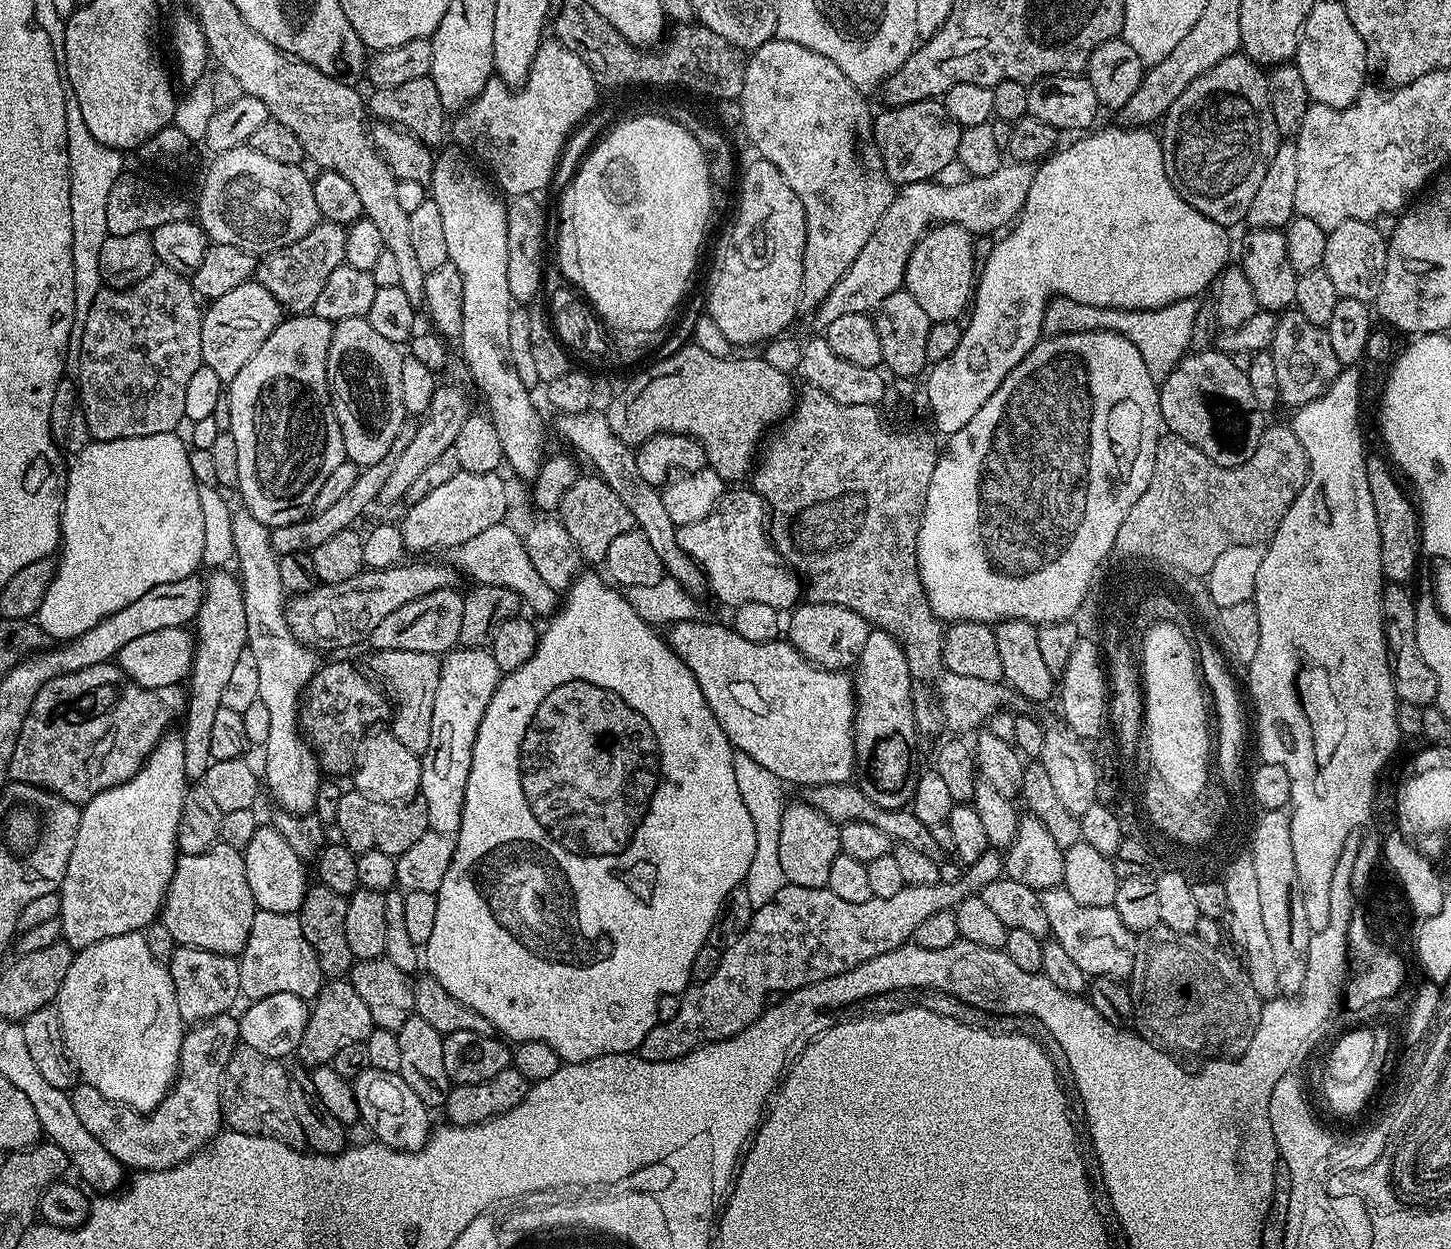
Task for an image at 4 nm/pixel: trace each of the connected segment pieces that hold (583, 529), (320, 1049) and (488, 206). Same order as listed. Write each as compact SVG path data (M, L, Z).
M595 474L577 475L574 486L566 492L566 498L562 498L558 509L558 518L566 526L566 532L580 552L581 561L597 566L603 565L606 558L606 550L614 538L620 534L633 531L634 517L632 512L622 503L622 498L610 490L610 486Z
M329 979L311 1005L298 1059L305 1066L327 1064L339 1057L347 1044L352 1044L355 1040L367 1041L373 1027L370 1010L366 1007L366 1002L362 1002L358 990L354 990L354 986L347 979Z
M448 147L439 149L432 165L430 196L438 202L438 210L442 210L448 259L456 266L458 274L462 274L464 329L458 337L460 352L473 382L480 387L488 403L486 412L492 417L494 430L498 430L504 464L512 467L514 475L531 482L540 473L540 466L546 459L544 420L528 393L531 392L529 385L518 378L518 370L512 368L510 358L510 314L514 301L510 294L510 281L506 278L508 210L497 189L472 169L473 161L463 160L465 149Z

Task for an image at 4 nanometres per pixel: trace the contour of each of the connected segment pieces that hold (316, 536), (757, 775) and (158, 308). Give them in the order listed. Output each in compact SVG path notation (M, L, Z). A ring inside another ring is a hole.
M404 419L402 426L398 426L398 434L394 434L394 442L390 442L390 450L386 450L386 454L382 458L378 458L378 462L363 465L358 478L354 478L354 486L350 486L350 494L338 498L338 502L334 502L334 506L330 506L327 510L321 512L312 512L298 522L290 522L290 526L278 526L271 529L272 548L276 551L277 557L286 554L298 554L299 552L311 554L315 548L322 546L322 542L334 538L334 534L342 534L342 530L353 527L357 523L355 520L372 503L377 503L380 500L382 486L386 486L386 478L390 478L390 473L394 470L398 458L402 458L406 446L410 446L410 441L414 439L416 425L417 421L415 419Z
M733 751L734 779L738 782L738 794L742 794L742 802L746 802L746 810L750 810L750 818L754 818L754 858L750 862L750 870L744 879L743 888L750 894L753 909L766 906L778 890L785 886L782 874L782 865L778 855L778 838L782 835L782 814L784 813L786 799L784 800L785 785L766 766L754 762L750 754Z
M158 266L150 274L146 274L146 278L142 278L137 284L131 284L128 288L101 287L100 293L96 295L86 314L78 361L78 369L80 368L80 380L78 379L80 406L78 411L85 416L86 426L92 440L121 440L146 434L176 432L179 429L178 426L182 424L186 410L186 386L190 383L190 378L194 378L194 370L198 370L204 362L202 358L201 315L202 304L195 290L192 289L191 279L185 273L176 272L173 268Z

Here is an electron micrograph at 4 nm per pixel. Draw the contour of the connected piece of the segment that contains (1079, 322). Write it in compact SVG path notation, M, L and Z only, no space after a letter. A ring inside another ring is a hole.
M1057 296L1048 301L1044 317L1042 318L1042 333L1045 337L1082 334L1083 332L1117 332L1122 334L1126 338L1130 338L1130 342L1134 342L1134 346L1138 346L1138 354L1142 354L1142 358L1146 362L1146 370L1150 370L1152 379L1159 382L1172 373L1174 366L1178 366L1178 362L1183 360L1192 348L1194 317L1198 314L1200 306L1201 301L1193 298L1190 300L1179 300L1173 304L1168 304L1165 308L1155 310L1145 310L1142 308L1126 310L1125 308L1086 306L1082 302L1074 302L1065 296Z

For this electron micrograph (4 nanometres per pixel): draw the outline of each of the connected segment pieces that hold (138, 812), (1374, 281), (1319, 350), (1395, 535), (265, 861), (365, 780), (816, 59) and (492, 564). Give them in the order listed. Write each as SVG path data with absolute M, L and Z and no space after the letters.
M165 734L161 736L160 741L156 744L156 748L149 754L144 765L135 772L126 782L122 782L118 786L114 786L110 790L102 790L102 794L95 796L89 804L80 808L80 825L78 826L78 834L74 838L74 850L70 850L70 862L66 862L66 874L60 883L60 926L61 937L63 943L69 944L74 950L85 948L86 946L94 946L94 942L102 942L111 936L118 934L130 934L138 932L148 927L161 915L164 907L164 896L168 893L168 887L172 881L172 875L176 869L178 859L178 849L176 839L178 838L178 822L182 816L182 802L184 801L184 793L190 787L189 781L184 775L184 738L183 735Z
M1347 220L1342 222L1342 226L1328 232L1322 267L1326 274L1330 274L1334 290L1338 290L1341 298L1372 302L1380 293L1386 262L1389 259L1389 241L1382 234L1378 234L1375 223L1366 220Z
M1295 310L1279 313L1270 351L1274 358L1274 370L1278 373L1280 404L1289 404L1292 410L1317 400L1336 382L1342 371L1338 354L1334 354L1334 346L1330 346L1327 331L1321 325L1310 322L1306 314Z
M1369 455L1367 457L1366 482L1370 482L1370 498L1374 498L1374 514L1380 523L1382 570L1385 581L1407 585L1408 579L1416 572L1416 563L1422 560L1420 517L1417 505L1413 503L1410 496L1410 501L1408 501L1407 494L1400 489L1399 482L1392 477L1393 469L1389 461L1383 455L1381 456Z
M260 826L242 851L246 862L246 882L250 886L250 894L254 894L257 909L270 910L274 914L299 913L310 887L310 879L304 873L305 861L294 854L286 838L282 838L276 828Z
M376 726L365 732L364 739L360 741L350 773L351 787L366 798L376 797L380 802L396 799L407 801L419 797L422 782L421 757L406 750L406 746L402 746L402 742L398 742L398 738L394 738L394 734L387 727L380 727L384 726Z
M773 38L768 40L747 57L746 82L738 101L740 112L744 115L744 132L748 140L757 148L763 159L769 160L790 182L790 190L798 194L802 210L806 214L806 246L802 266L801 305L815 310L830 294L840 278L854 266L862 246L866 246L878 218L886 214L894 195L894 185L886 174L880 147L872 129L873 109L868 109L864 101L865 93L838 70L830 58L822 58L798 42Z
M508 522L490 526L490 530L482 530L482 534L474 534L474 538L470 538L468 542L462 542L457 548L451 549L446 560L457 573L468 572L469 578L476 580L472 582L477 585L515 594L523 603L525 600L538 615L544 616L543 618L551 617L557 611L557 589L542 582L538 570L534 570L534 562L530 562L530 554L526 554L523 535L519 531L516 533Z

